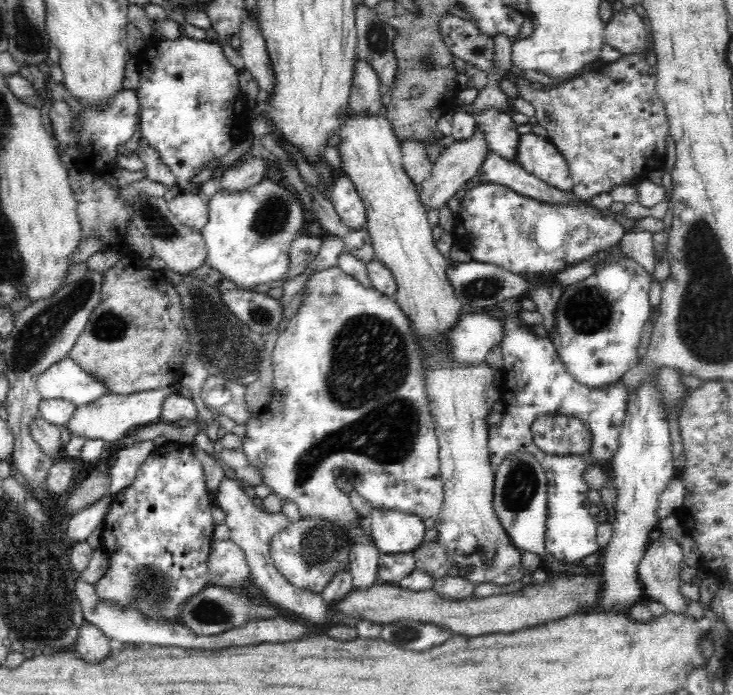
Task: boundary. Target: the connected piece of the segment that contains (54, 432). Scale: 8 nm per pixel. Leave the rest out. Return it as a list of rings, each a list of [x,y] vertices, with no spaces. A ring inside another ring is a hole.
[[[37,416],[30,423],[30,434],[38,443],[41,452],[56,462],[67,459],[63,452],[64,445],[60,440],[61,429],[59,426],[50,424],[42,416]]]

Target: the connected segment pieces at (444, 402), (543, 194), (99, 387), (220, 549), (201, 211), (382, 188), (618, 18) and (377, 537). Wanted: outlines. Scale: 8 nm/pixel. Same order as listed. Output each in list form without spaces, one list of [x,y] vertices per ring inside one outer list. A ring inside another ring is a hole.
[[[482,365],[466,366],[466,370],[450,370],[450,366],[438,366],[434,374],[430,374],[430,390],[434,390],[434,433],[438,439],[439,472],[443,488],[441,511],[435,519],[436,542],[443,549],[443,554],[450,564],[458,569],[458,577],[474,583],[474,586],[490,582],[496,586],[506,586],[522,580],[525,568],[520,562],[521,552],[510,543],[510,538],[500,524],[493,507],[495,489],[495,469],[490,463],[490,451],[487,448],[490,424],[488,415],[494,404],[502,401],[501,390],[494,386],[496,370]]]
[[[490,151],[485,158],[481,169],[465,183],[466,188],[478,186],[478,184],[494,183],[507,186],[521,195],[552,205],[578,205],[580,200],[572,190],[563,192],[546,184],[526,172],[519,163],[512,163]]]
[[[68,357],[38,375],[37,390],[42,400],[68,400],[76,408],[88,406],[110,394],[104,383],[86,373]]]
[[[213,539],[207,558],[210,585],[251,589],[251,570],[244,551],[232,540]]]
[[[180,192],[179,195],[169,201],[169,209],[172,214],[186,227],[192,227],[194,231],[201,232],[202,227],[209,218],[209,206],[206,198],[201,194],[186,194]]]
[[[350,116],[340,128],[342,168],[351,178],[366,207],[367,229],[375,258],[389,268],[396,281],[394,299],[398,309],[406,310],[422,334],[434,334],[460,318],[459,302],[449,278],[448,261],[442,256],[428,225],[427,209],[419,200],[417,185],[406,174],[402,162],[401,142],[384,116]]]
[[[624,6],[605,23],[605,40],[622,55],[642,53],[648,41],[647,21]]]
[[[373,507],[368,519],[372,542],[381,553],[414,553],[424,538],[424,523],[418,515]]]

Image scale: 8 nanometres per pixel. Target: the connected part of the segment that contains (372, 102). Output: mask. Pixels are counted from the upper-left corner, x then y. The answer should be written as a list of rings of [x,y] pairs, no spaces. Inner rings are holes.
[[[357,59],[352,79],[349,106],[352,113],[378,113],[382,106],[379,78],[370,64]]]

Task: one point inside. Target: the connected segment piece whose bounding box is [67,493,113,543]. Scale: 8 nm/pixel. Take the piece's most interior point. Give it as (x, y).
(84, 522)

